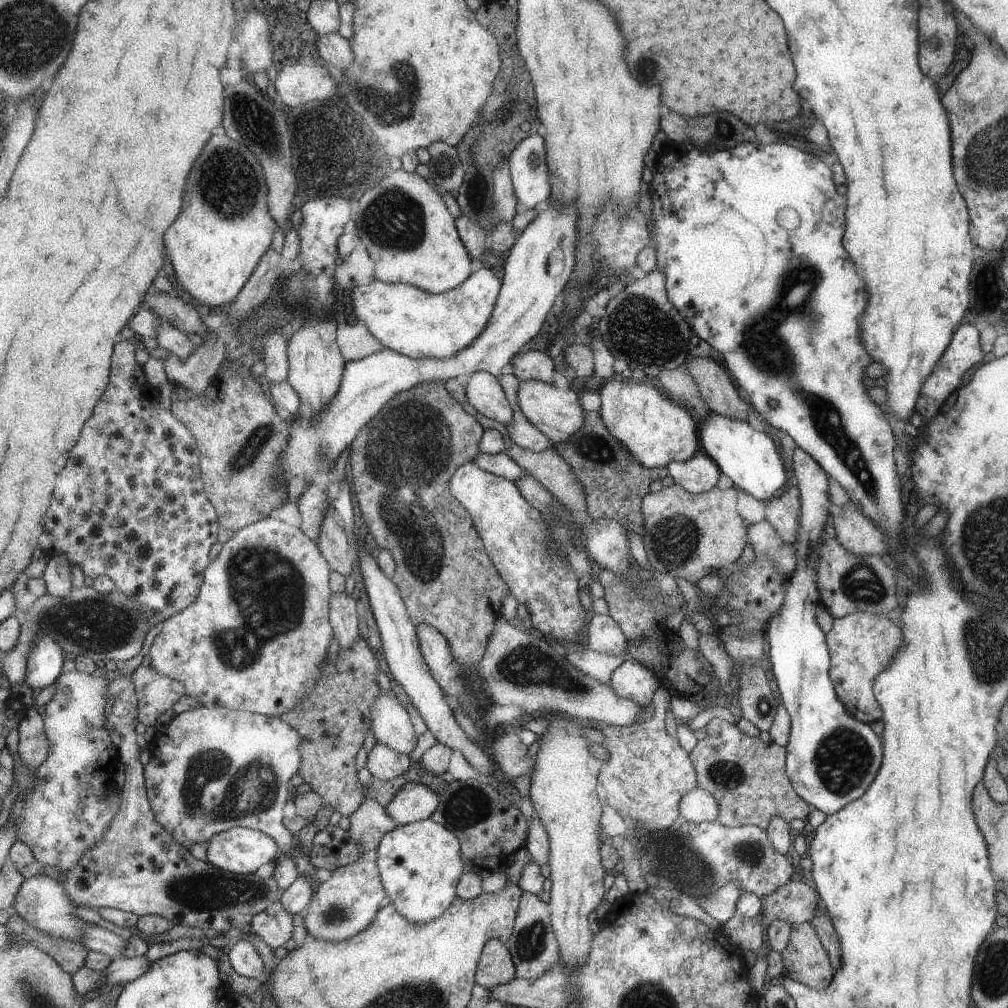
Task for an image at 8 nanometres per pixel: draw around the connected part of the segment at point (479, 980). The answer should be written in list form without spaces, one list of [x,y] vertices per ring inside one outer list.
[[[491,939],[486,942],[481,956],[478,957],[477,968],[474,972],[475,983],[490,989],[495,985],[514,980],[513,976],[516,974],[507,949],[500,940]]]

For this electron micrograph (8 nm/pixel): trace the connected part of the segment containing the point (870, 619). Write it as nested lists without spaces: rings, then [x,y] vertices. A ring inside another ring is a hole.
[[[857,611],[833,618],[826,639],[830,653],[830,679],[847,714],[868,724],[881,718],[882,707],[874,697],[872,686],[875,677],[892,663],[897,648],[903,644],[901,628],[885,615]]]

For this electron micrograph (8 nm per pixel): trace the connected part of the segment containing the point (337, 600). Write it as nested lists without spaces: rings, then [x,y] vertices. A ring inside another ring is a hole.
[[[335,593],[329,602],[329,619],[338,648],[346,651],[360,634],[355,601],[345,593]]]

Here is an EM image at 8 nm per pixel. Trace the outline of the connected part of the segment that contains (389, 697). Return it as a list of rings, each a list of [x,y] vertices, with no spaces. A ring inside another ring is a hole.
[[[383,691],[371,704],[371,732],[375,740],[392,751],[409,754],[417,742],[417,734],[407,711],[392,691]]]

